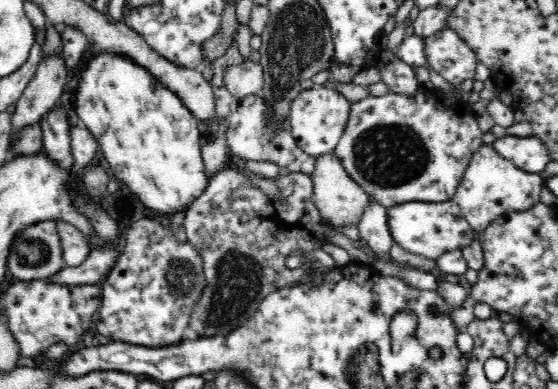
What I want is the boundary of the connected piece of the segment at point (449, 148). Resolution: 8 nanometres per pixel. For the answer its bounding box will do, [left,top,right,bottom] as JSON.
[331,91,484,208]

